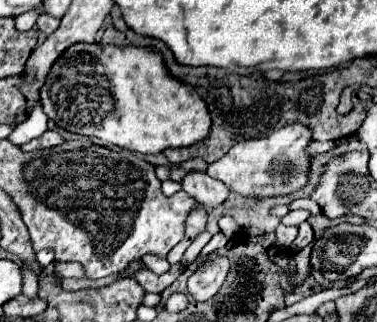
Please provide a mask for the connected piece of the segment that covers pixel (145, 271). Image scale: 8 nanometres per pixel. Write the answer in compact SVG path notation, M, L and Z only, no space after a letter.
M145 264L137 270L137 272L133 272L131 274L131 278L135 278L139 284L141 284L141 288L145 290L145 292L155 292L155 294L161 294L177 276L181 274L181 266L179 264L175 264L175 266L171 266L171 270L169 272L165 272L165 274L161 274L161 276L157 276L157 274L153 274Z

